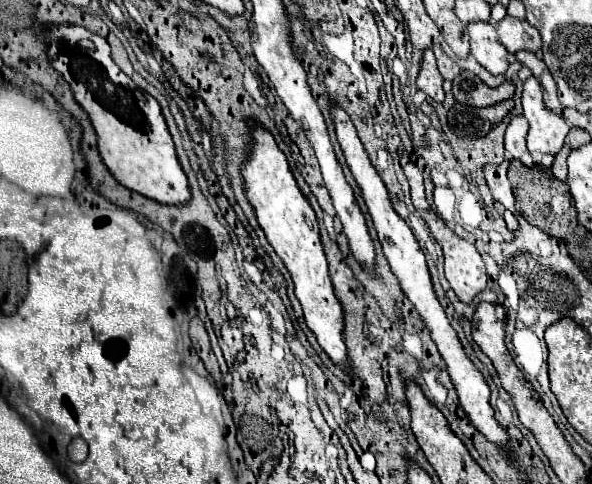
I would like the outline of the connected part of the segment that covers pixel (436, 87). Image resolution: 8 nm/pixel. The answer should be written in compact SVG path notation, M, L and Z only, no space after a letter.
M427 48L425 54L423 54L423 66L421 66L421 72L417 76L417 88L423 90L435 102L443 102L443 98L445 98L443 78L441 78L441 74L437 70L435 56L433 56L431 48Z

